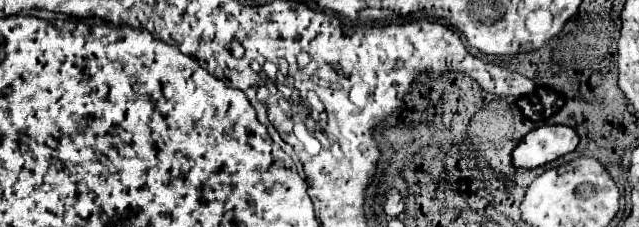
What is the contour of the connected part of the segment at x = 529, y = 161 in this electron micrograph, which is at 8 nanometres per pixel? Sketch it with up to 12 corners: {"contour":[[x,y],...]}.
{"contour":[[543,125],[515,147],[515,167],[541,167],[579,145],[567,125]]}

